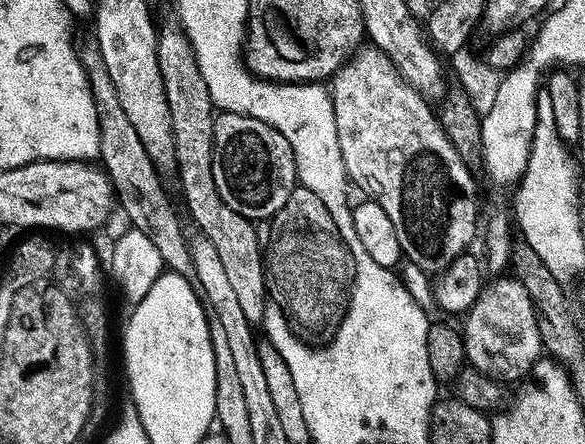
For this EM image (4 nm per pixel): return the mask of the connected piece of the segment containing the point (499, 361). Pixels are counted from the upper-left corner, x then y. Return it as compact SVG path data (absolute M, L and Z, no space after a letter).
M497 277L494 283L486 282L482 286L479 297L474 301L464 316L465 327L463 336L465 341L465 358L476 371L481 371L487 377L509 385L512 379L521 381L532 371L538 359L542 358L543 348L541 345L541 334L537 324L537 310L527 289L515 278Z

